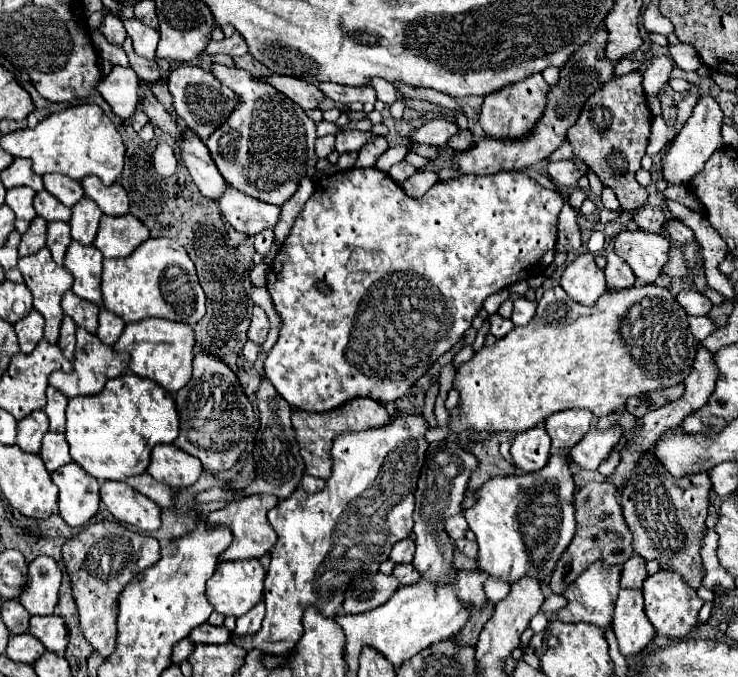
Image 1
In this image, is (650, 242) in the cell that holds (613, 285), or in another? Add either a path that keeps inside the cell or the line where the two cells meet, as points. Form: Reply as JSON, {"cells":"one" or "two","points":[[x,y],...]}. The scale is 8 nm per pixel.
{"cells":"two","points":[[612,249],[620,257],[622,257],[622,259],[624,259],[624,261],[629,265],[629,268],[632,268],[634,275],[637,277],[638,283]]}

